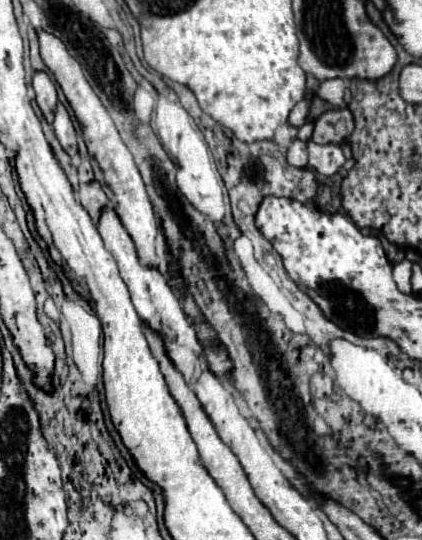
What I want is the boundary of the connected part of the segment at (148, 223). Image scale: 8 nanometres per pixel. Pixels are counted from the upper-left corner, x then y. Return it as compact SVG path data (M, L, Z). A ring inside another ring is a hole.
M40 32L40 56L44 60L44 64L48 66L48 70L54 74L58 86L62 88L70 108L74 110L76 120L82 126L82 134L84 134L84 142L86 148L90 152L90 160L92 160L92 168L94 168L94 176L100 182L100 186L104 188L110 206L114 208L114 212L118 214L122 226L126 228L126 232L130 234L130 238L136 244L136 252L142 264L150 266L150 268L158 268L158 256L154 252L154 244L156 244L156 236L158 236L158 228L156 228L156 216L152 210L152 202L146 194L144 182L140 178L140 172L134 164L134 158L130 154L130 150L126 148L126 144L122 142L110 114L106 112L106 108L102 106L100 98L94 94L92 86L88 84L88 80L84 78L84 72L80 68L80 64L68 54L66 46L62 44L60 38L48 34L48 32Z

